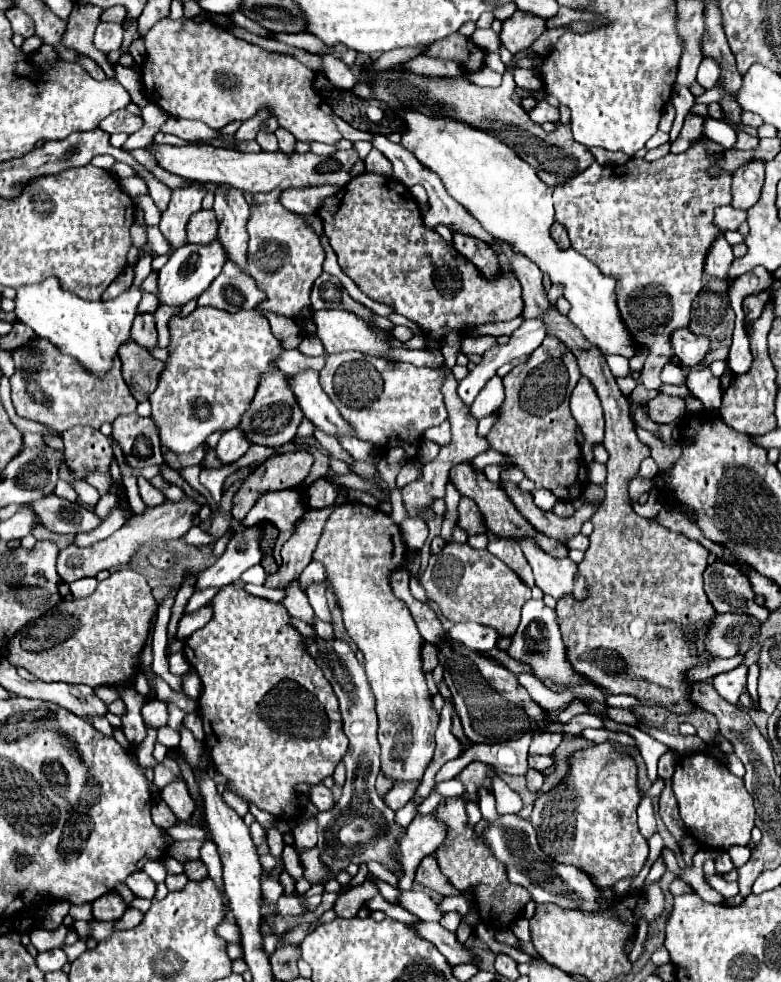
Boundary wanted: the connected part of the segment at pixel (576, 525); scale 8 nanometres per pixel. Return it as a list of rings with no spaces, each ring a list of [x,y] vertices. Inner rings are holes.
[[[502,482],[504,492],[510,496],[510,500],[516,504],[518,512],[542,534],[566,544],[568,538],[580,534],[580,526],[596,512],[596,506],[584,504],[582,508],[578,508],[570,518],[560,518],[552,512],[544,512],[538,506],[534,506],[530,492],[522,492],[518,490],[516,484],[512,482]]]

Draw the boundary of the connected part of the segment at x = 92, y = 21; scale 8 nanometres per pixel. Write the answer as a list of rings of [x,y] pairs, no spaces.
[[[76,4],[74,10],[68,16],[68,30],[66,30],[62,42],[64,42],[64,46],[74,48],[76,52],[92,58],[106,72],[108,78],[114,78],[114,64],[92,42],[94,40],[94,30],[100,24],[100,14],[102,14],[102,10],[98,6]]]

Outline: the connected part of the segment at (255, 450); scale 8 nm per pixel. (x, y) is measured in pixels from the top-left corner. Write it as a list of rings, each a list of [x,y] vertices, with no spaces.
[[[252,446],[236,464],[234,464],[234,468],[238,466],[238,470],[240,468],[246,468],[246,466],[252,466],[252,464],[260,464],[260,462],[264,462],[264,460],[268,460],[270,456],[274,456],[274,454],[280,454],[278,450],[272,450],[272,448],[264,448],[264,446]]]

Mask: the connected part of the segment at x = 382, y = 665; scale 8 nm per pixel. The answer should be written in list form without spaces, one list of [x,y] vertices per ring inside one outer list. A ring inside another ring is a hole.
[[[348,502],[334,508],[334,514],[328,518],[318,546],[314,550],[314,560],[326,566],[328,584],[332,584],[336,590],[338,606],[342,608],[348,636],[364,652],[364,668],[376,700],[378,742],[382,748],[382,774],[392,780],[420,780],[434,754],[434,730],[438,728],[438,716],[432,708],[432,698],[422,672],[422,636],[418,634],[408,606],[392,594],[392,588],[388,584],[390,574],[404,564],[404,558],[406,544],[402,542],[400,528],[392,522],[392,518],[380,510],[374,510],[358,502]]]

